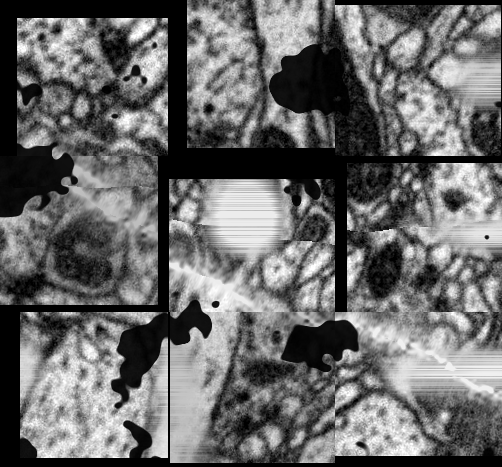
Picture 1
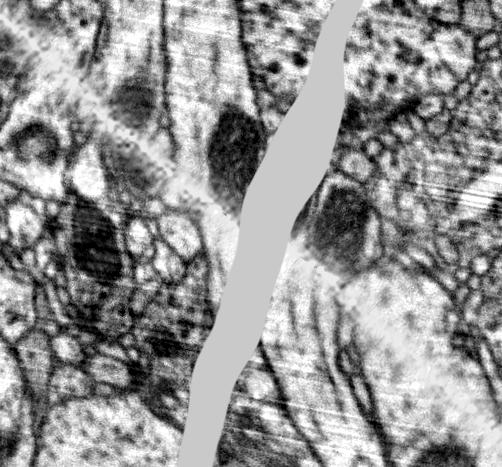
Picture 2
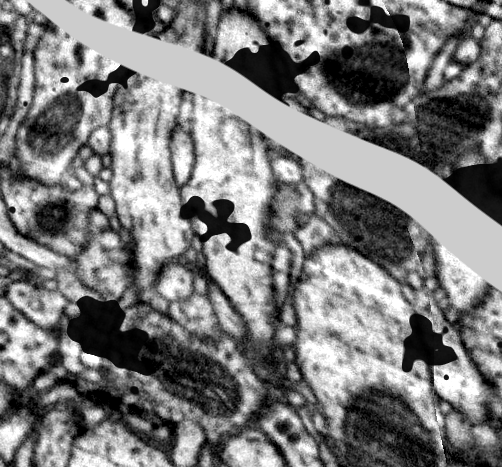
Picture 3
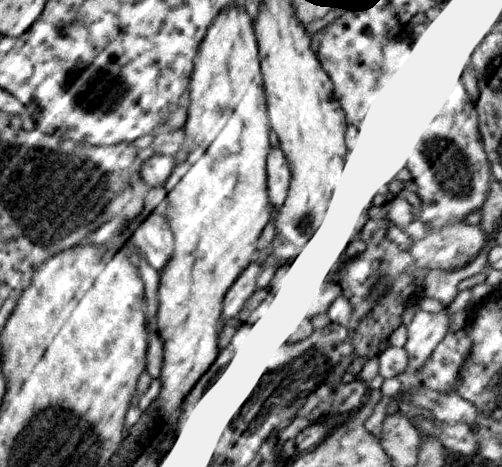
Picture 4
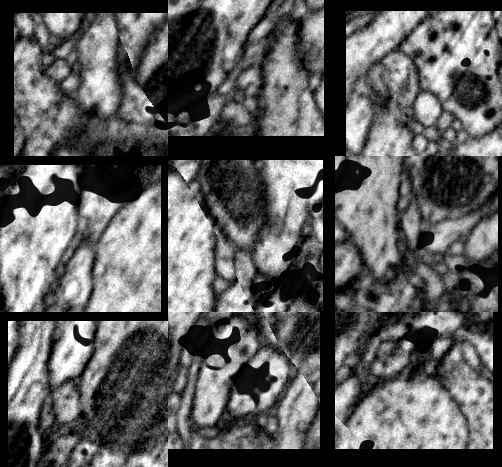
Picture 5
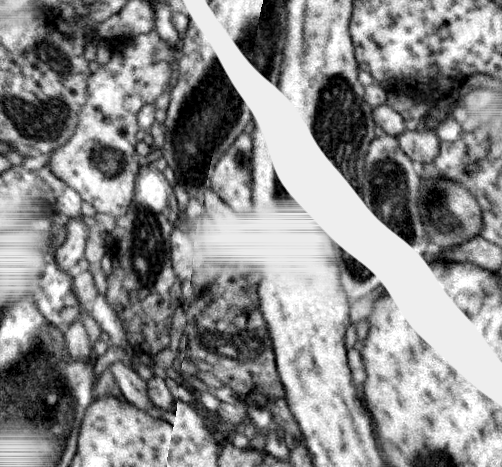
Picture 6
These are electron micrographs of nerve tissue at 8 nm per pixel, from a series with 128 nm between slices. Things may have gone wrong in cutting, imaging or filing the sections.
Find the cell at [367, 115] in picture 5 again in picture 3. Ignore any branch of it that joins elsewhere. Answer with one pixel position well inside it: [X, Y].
[182, 147]

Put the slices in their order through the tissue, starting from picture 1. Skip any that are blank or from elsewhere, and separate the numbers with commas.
1, 6, 2, 4, 3, 5

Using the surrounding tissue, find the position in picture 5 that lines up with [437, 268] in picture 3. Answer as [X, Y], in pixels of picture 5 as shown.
[54, 245]

